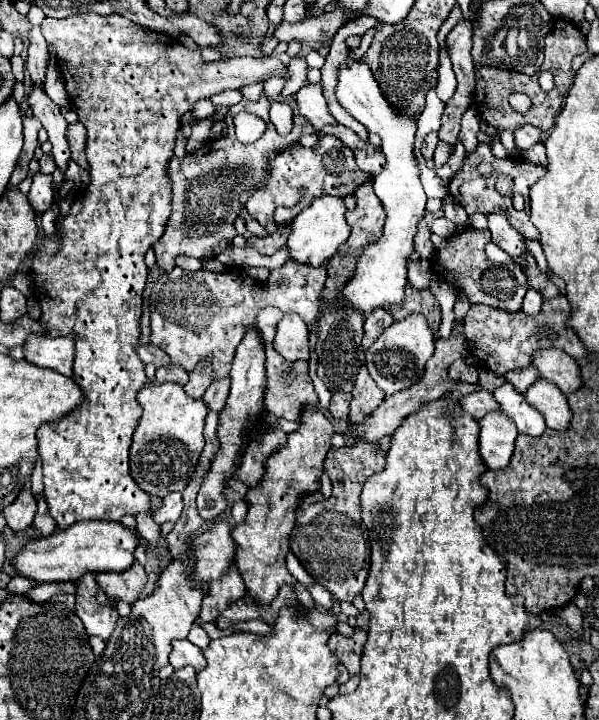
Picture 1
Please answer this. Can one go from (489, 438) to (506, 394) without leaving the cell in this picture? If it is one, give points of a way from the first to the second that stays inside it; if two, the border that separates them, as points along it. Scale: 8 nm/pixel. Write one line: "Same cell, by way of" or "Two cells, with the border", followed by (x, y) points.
Two cells, with the border (500, 411), (506, 413), (506, 415), (509, 416), (509, 418), (513, 419), (513, 422), (515, 422), (515, 424), (517, 425), (520, 435)

